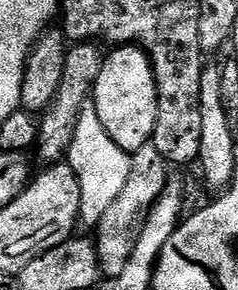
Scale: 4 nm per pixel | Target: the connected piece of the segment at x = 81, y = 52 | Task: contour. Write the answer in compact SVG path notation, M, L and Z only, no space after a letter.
M80 42L68 49L61 86L57 88L57 96L53 96L53 104L49 104L49 108L39 118L39 139L33 147L34 157L39 157L44 167L60 165L71 150L79 116L92 97L95 81L103 67L105 54L99 50L102 49L98 45L89 42Z

